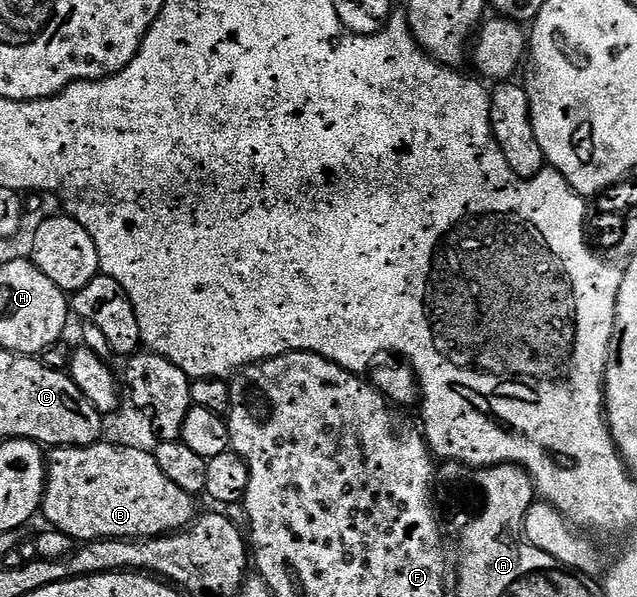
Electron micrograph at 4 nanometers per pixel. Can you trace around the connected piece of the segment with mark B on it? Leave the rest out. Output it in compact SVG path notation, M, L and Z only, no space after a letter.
M99 442L89 444L86 448L55 448L51 447L48 452L46 462L46 491L42 494L41 515L46 515L46 524L51 529L58 529L71 537L74 542L89 542L91 540L148 540L152 536L168 536L172 532L179 532L181 528L186 527L191 520L195 519L194 512L195 497L189 496L176 482L171 482L160 470L156 462L153 451L144 449L129 449L126 446L116 446Z

